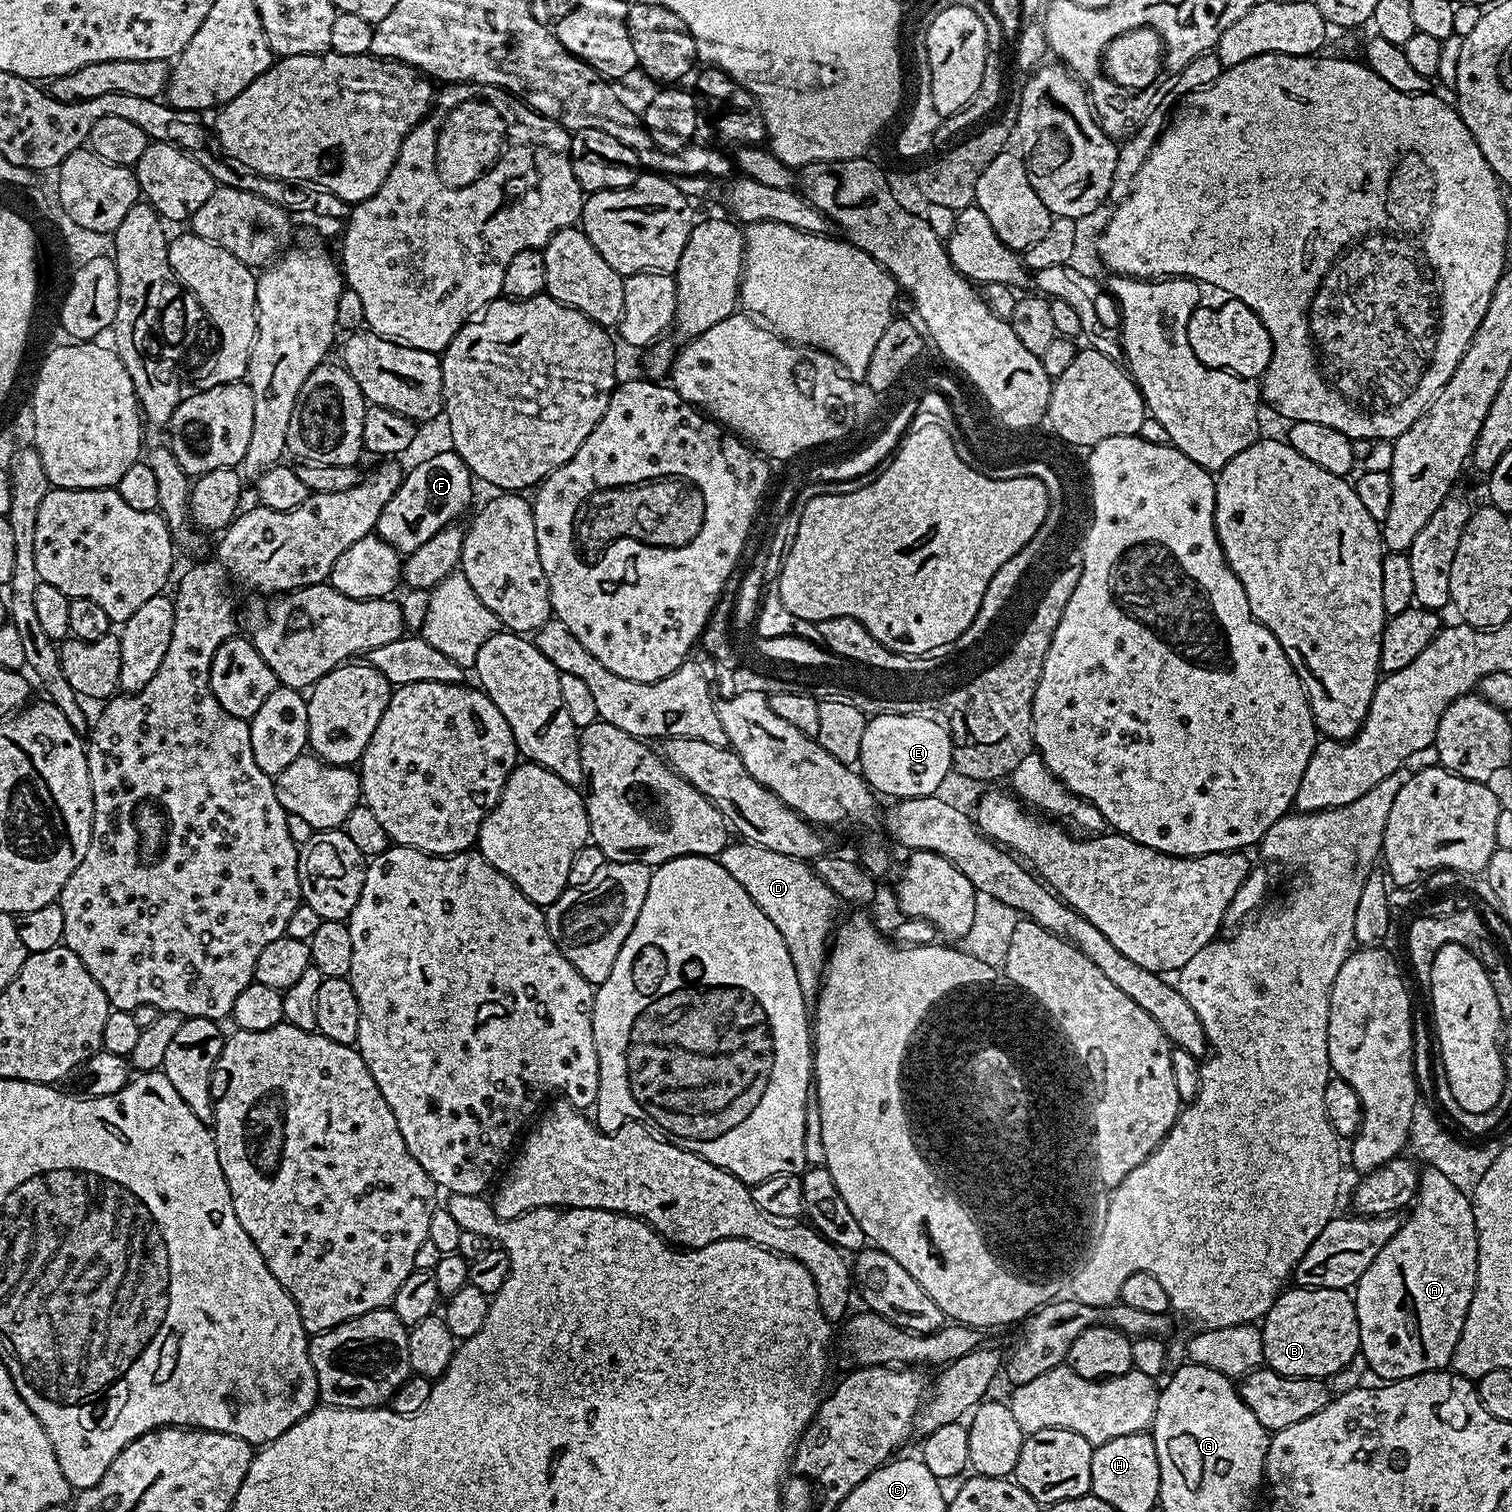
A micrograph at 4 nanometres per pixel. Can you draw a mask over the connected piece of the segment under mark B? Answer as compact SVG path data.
M1289 1287L1280 1293L1276 1303L1263 1316L1262 1331L1263 1363L1283 1376L1331 1378L1360 1350L1356 1301L1343 1288Z

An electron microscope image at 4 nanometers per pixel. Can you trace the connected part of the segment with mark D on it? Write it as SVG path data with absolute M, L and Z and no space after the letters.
M739 843L727 844L718 857L720 864L726 874L730 874L730 878L734 878L750 898L754 898L758 910L778 926L778 934L782 934L786 950L790 950L790 962L794 962L798 986L802 986L805 1001L815 1001L828 963L830 937L838 924L838 897L825 880L818 878L811 863L766 850L757 844Z

